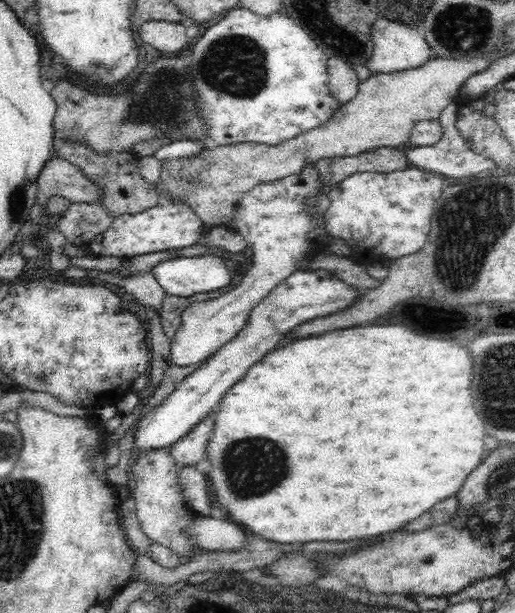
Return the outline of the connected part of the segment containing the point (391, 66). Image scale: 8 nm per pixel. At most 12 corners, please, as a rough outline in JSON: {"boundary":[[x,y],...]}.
{"boundary":[[389,19],[372,27],[373,74],[420,67],[433,52],[416,28]]}

